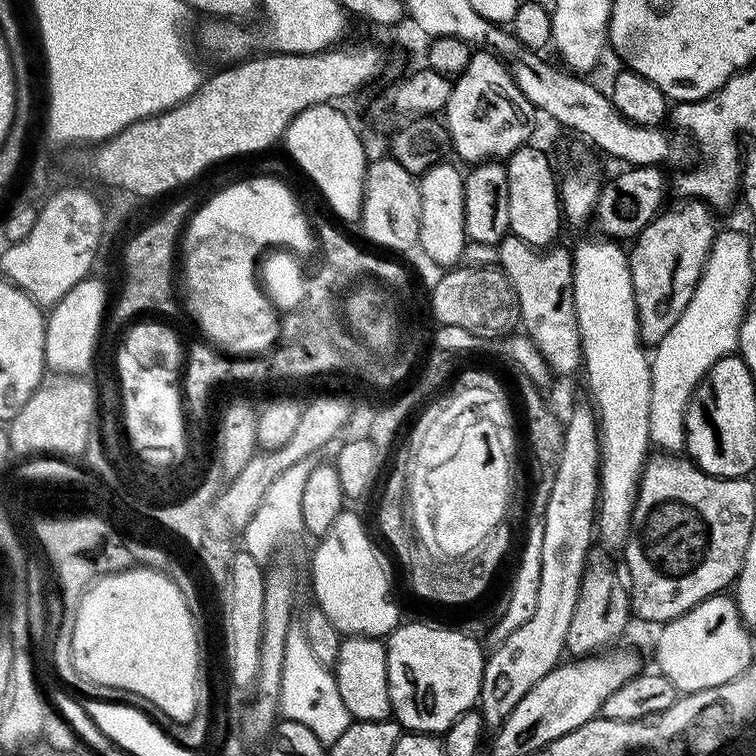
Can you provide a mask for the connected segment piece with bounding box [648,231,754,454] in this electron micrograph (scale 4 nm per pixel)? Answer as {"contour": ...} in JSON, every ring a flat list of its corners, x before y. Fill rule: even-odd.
{"contour":[[721,231,716,241,712,243,712,249,708,255,708,261,704,263,704,269,700,275,698,286,694,290,694,298,682,310,682,318,670,326,670,334,662,338,660,344,655,345,650,356,652,366,652,389,650,390,650,430,648,439,657,449,668,454,680,454,685,451,684,443,684,415,688,409,688,403,700,381,707,376,708,371,715,366,724,356,733,355,737,351,740,342,740,324,744,321,744,315,748,313,752,296,752,276,754,270,750,266,749,237,740,232]]}

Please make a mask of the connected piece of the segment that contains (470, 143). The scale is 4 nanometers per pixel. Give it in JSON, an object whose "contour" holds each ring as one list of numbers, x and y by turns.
{"contour":[[473,51,467,67,448,90,450,98,442,111,442,123,448,130,451,147,456,147,465,165,503,161,531,141,528,140,532,136,528,99,510,78,508,67,491,51]]}

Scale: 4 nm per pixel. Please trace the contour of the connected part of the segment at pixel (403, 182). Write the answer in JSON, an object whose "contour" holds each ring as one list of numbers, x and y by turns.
{"contour":[[385,154,381,160,373,159,368,165,368,173,364,179,364,201,362,202,362,210,360,211,360,219,358,221,358,227,364,231,364,236,372,244,377,244,380,248,389,248,392,254,398,254,394,252,404,252,404,254,411,253,412,249,417,247,420,243,420,219,422,218,422,194,420,193,420,186,417,177,410,170,406,170,406,166,402,166,391,155]]}

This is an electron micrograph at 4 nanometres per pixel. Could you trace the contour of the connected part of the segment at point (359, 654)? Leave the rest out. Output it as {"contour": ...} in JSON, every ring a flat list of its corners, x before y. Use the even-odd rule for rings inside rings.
{"contour":[[350,636,341,639,334,665,338,694,346,702,346,710,353,721,386,720,392,716,388,689,388,650,385,641,370,636]]}

